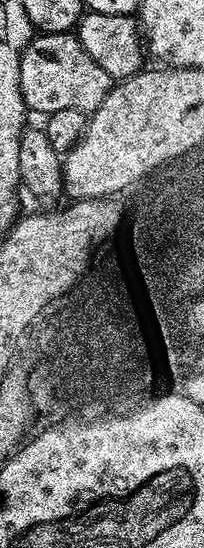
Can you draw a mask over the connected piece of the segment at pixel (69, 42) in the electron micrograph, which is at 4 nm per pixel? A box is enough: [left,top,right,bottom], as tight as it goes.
[20,32,113,115]

